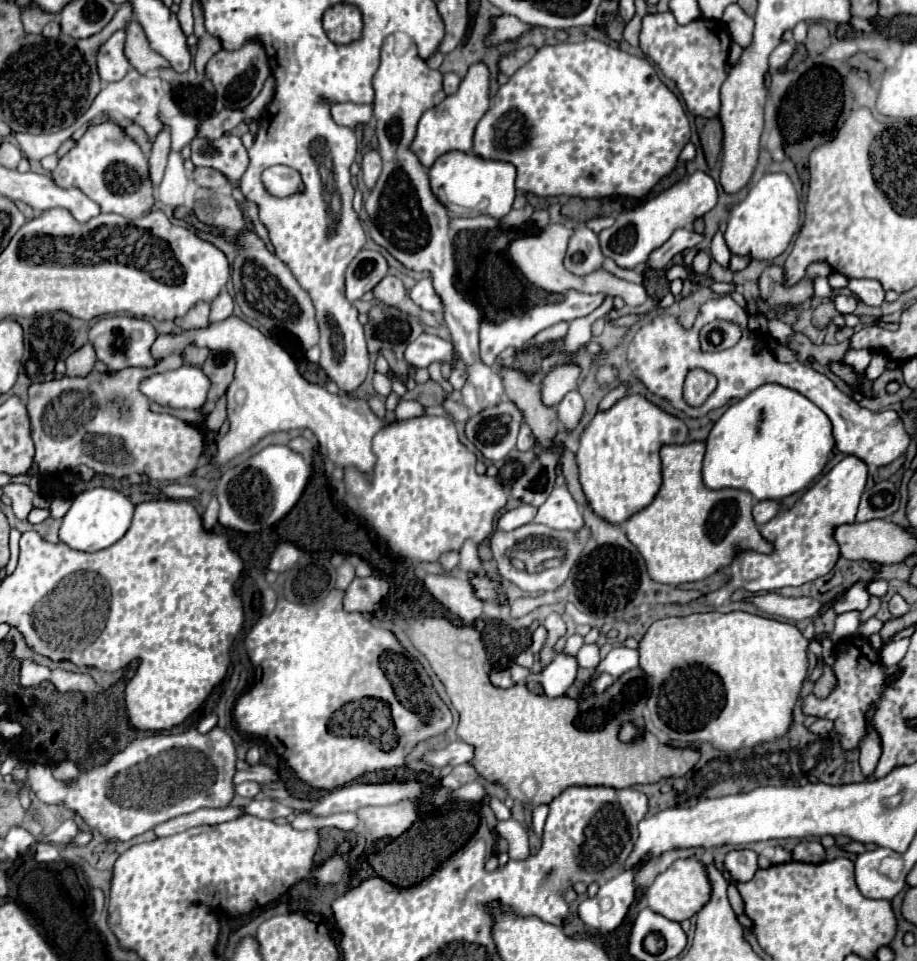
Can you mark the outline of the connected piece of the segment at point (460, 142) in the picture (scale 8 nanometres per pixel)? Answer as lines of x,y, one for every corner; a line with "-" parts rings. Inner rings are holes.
477,62
469,66
455,94
447,96
439,106
427,110
421,116
411,150
419,156
421,164
427,168
445,152
451,152
451,150
469,152
473,146
475,126
481,120
481,116
487,112
487,108
489,108
489,68
483,62

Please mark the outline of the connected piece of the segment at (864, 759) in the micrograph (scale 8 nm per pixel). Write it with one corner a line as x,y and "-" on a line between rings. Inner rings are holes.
869,732
869,736
861,742
859,746
861,750
861,770
863,774
869,778
877,766
877,760
881,756
881,746
879,746
879,738
875,732

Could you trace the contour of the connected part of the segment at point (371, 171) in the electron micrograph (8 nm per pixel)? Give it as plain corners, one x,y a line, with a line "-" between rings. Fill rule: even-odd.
367,152
363,156
363,164
361,164
361,170
363,170
363,180
365,180
365,186
371,190
375,188
375,182
381,174
381,156
379,152

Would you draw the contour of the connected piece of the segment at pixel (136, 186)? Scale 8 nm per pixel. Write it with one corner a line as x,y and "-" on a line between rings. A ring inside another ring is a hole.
117,122
89,126
75,146
59,160
53,180
59,188
79,188
101,206
101,212
113,212
125,218
139,218
155,204
155,186
149,176
149,160
139,144
135,144
135,140
131,140

